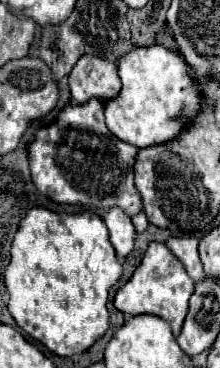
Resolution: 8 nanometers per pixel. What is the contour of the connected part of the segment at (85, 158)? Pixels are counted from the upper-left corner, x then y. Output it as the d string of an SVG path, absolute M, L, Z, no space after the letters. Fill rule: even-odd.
M94 98L88 100L86 104L68 104L52 124L40 126L34 134L34 142L28 148L28 158L36 188L50 200L58 204L82 204L84 208L100 208L100 210L118 206L128 216L134 216L138 210L142 210L142 200L134 186L134 170L132 170L136 152L138 148L122 142L106 128L104 104L98 98Z

